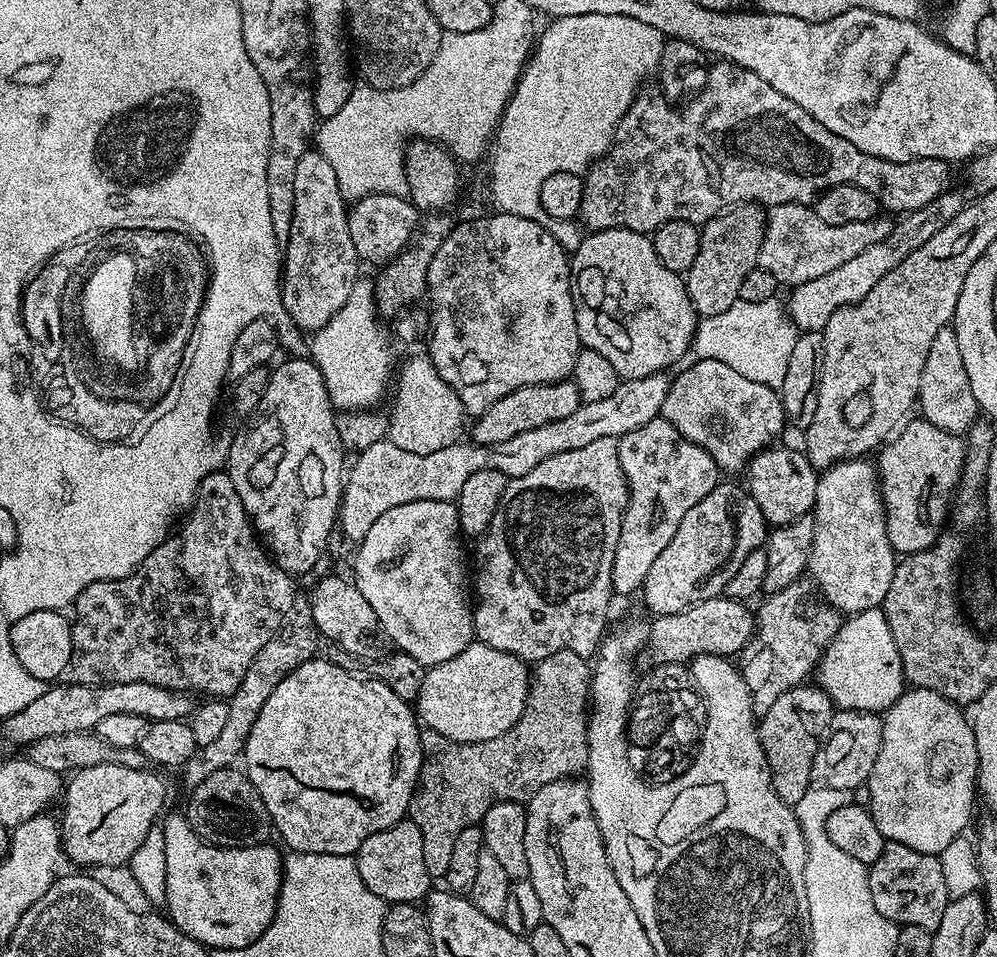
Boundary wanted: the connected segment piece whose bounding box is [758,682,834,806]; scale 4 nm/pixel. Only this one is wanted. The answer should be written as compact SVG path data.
M808 682L786 690L786 694L782 694L782 698L778 698L778 702L774 702L774 706L770 706L770 710L766 710L766 714L758 720L762 750L766 754L774 790L778 798L782 798L782 802L793 806L798 802L798 798L802 798L802 794L806 794L806 790L814 784L812 767L816 752L820 748L820 740L812 733L812 728L804 717L811 714L812 704L816 704L817 722L824 724L823 726L831 725L834 711L831 698L818 686Z

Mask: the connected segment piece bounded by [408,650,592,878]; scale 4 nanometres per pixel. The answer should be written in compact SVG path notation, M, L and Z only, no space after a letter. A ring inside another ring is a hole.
M558 650L550 658L535 661L530 672L528 701L522 718L498 738L473 744L450 742L434 730L424 728L420 733L420 778L416 792L408 807L408 816L422 830L422 855L426 857L426 870L433 878L442 878L450 866L454 841L467 828L475 828L483 821L486 810L498 802L527 801L542 786L555 780L576 778L588 767L588 718L592 695L592 670L585 657L574 650Z

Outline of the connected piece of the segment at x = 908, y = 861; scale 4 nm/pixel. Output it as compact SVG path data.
M885 843L882 854L878 854L876 861L869 867L868 881L874 907L891 924L909 924L934 930L938 922L942 922L942 914L949 899L946 878L942 878L939 855L931 856L925 852L910 850L910 846Z

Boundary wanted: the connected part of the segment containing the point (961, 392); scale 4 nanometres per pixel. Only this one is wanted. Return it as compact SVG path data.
M955 327L940 328L934 334L930 354L926 354L926 366L922 366L922 382L918 397L918 412L938 430L967 433L978 419L974 390L970 390L970 378L966 378L966 366L962 366L962 350L958 347Z

